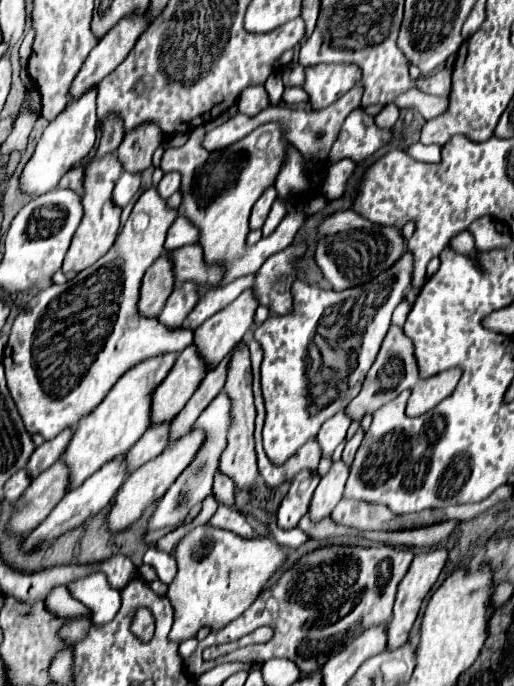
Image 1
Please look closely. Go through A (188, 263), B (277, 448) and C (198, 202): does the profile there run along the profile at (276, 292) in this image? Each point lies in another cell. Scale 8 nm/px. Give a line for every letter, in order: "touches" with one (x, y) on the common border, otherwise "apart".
A: apart
B: touches (292, 300)
C: touches (267, 258)

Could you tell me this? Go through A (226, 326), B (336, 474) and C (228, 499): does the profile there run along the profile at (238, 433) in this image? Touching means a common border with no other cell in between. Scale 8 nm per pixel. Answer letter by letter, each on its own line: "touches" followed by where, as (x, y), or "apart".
A: touches (235, 345)
B: apart
C: touches (229, 477)

